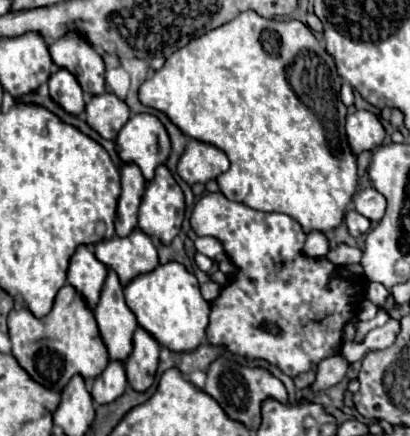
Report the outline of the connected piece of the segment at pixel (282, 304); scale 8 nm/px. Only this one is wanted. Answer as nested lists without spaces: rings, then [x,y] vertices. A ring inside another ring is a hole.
[[[222,192],[204,194],[192,210],[190,226],[198,236],[214,236],[224,244],[226,254],[236,266],[236,278],[222,288],[220,296],[210,304],[210,324],[206,338],[212,344],[226,344],[232,352],[248,358],[264,358],[266,362],[278,366],[288,376],[310,370],[312,364],[318,364],[322,358],[340,354],[342,328],[354,316],[358,298],[364,296],[366,278],[362,280],[332,280],[332,264],[324,258],[312,260],[302,254],[306,234],[294,218],[280,212],[260,212],[242,202],[228,200]],[[254,322],[278,322],[282,334],[266,334],[266,330],[254,330]]]

